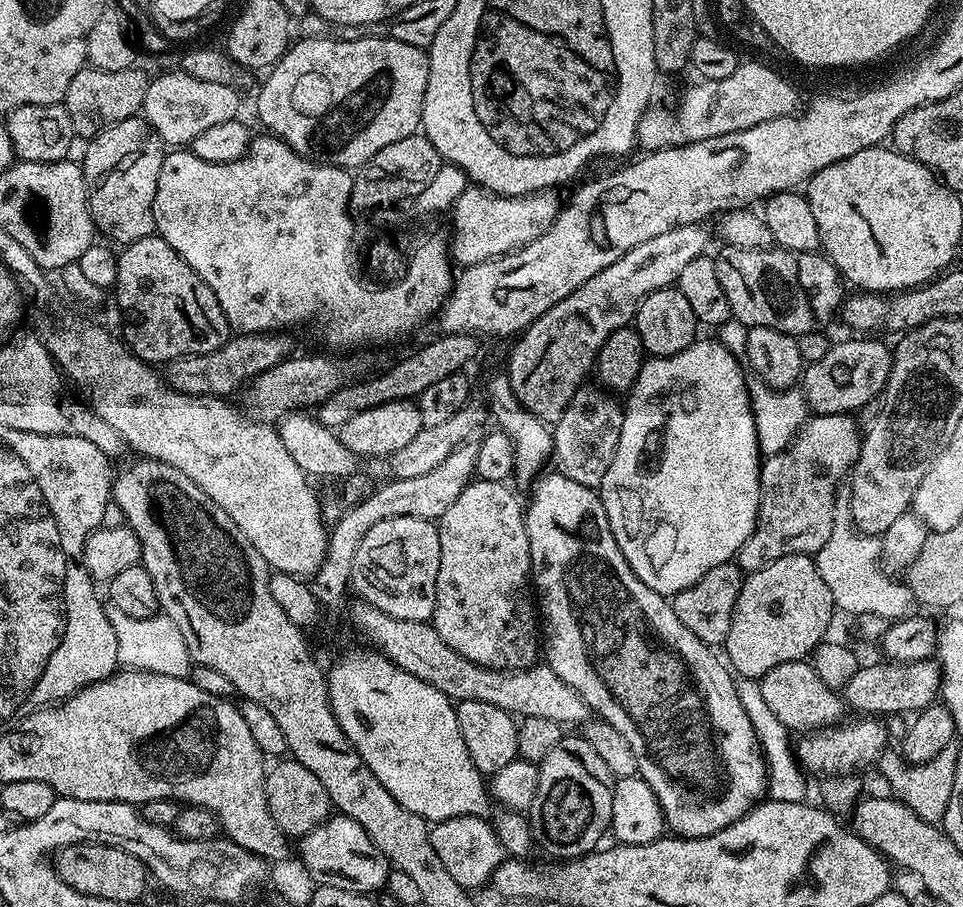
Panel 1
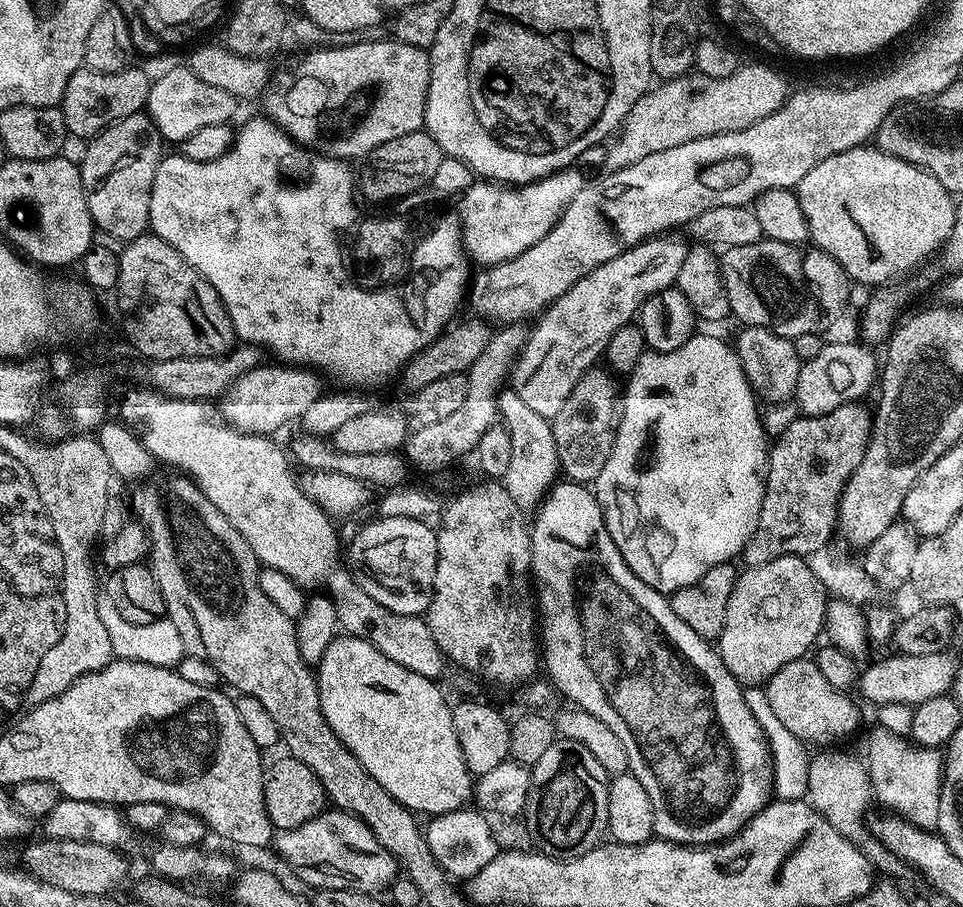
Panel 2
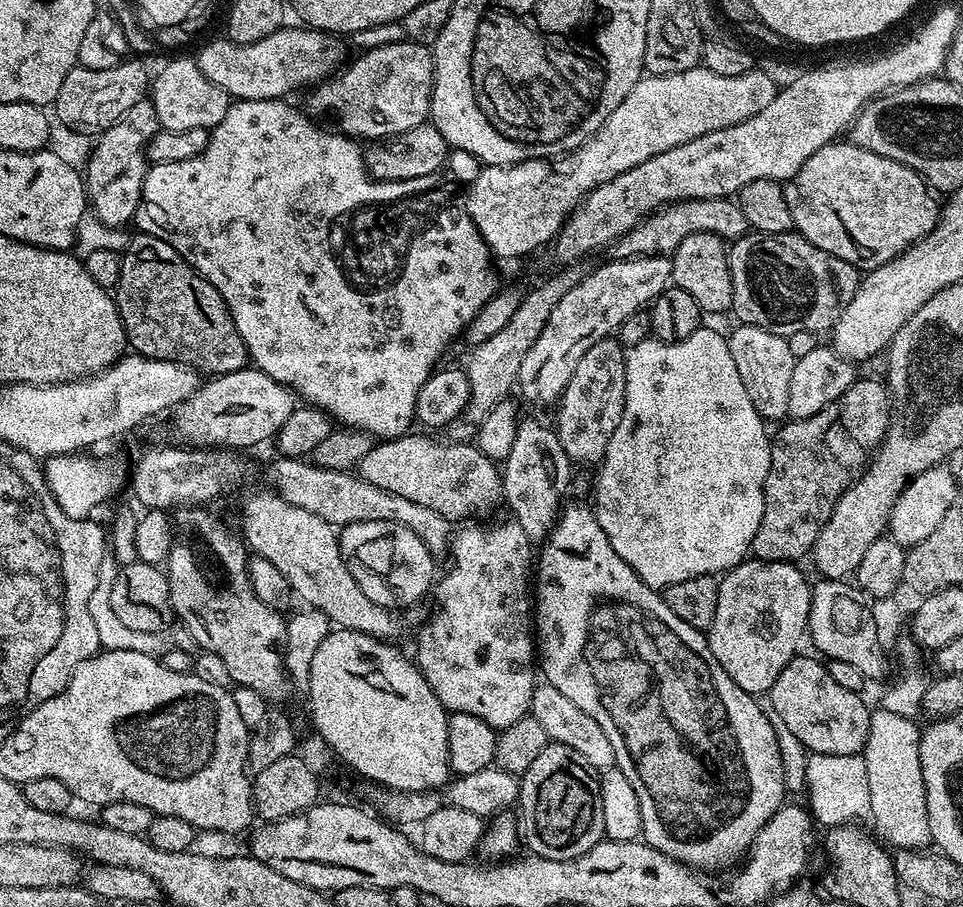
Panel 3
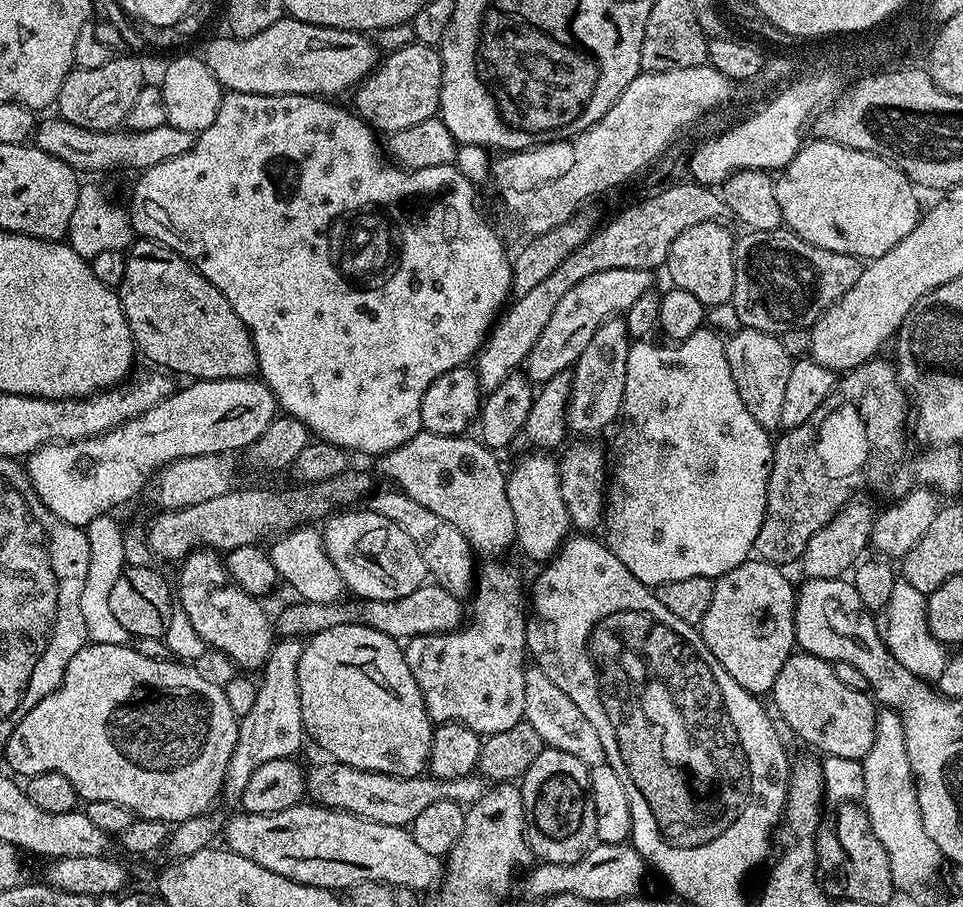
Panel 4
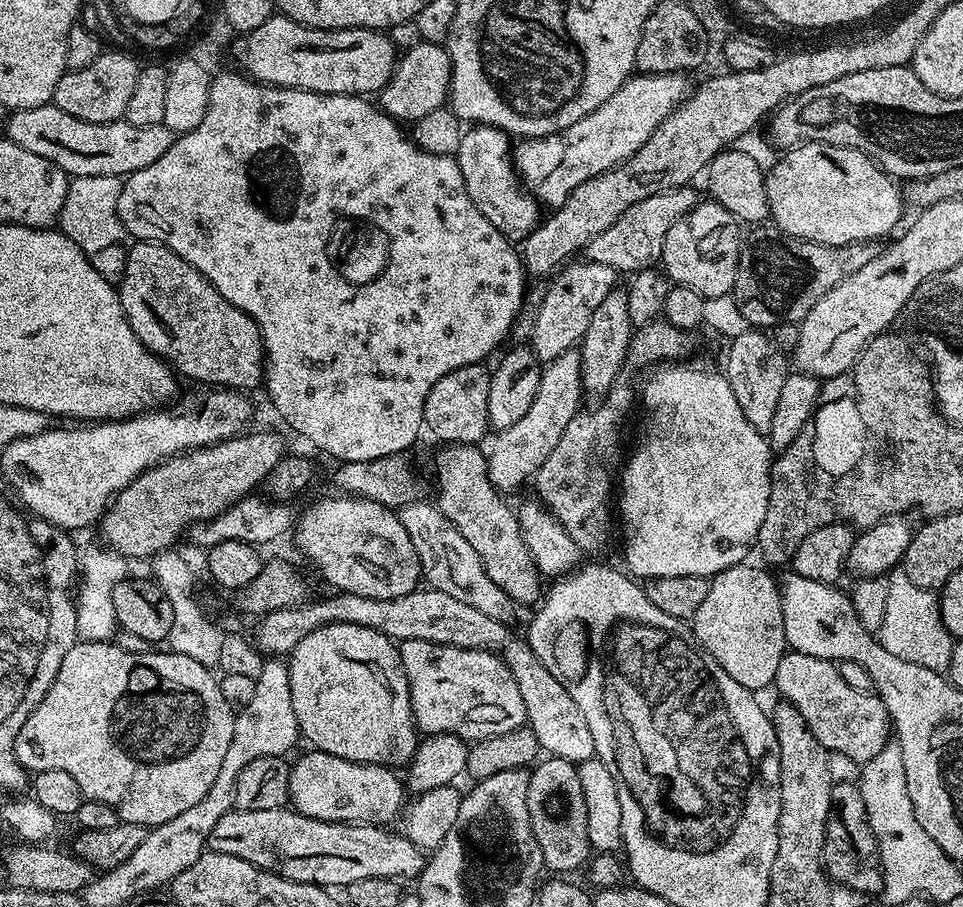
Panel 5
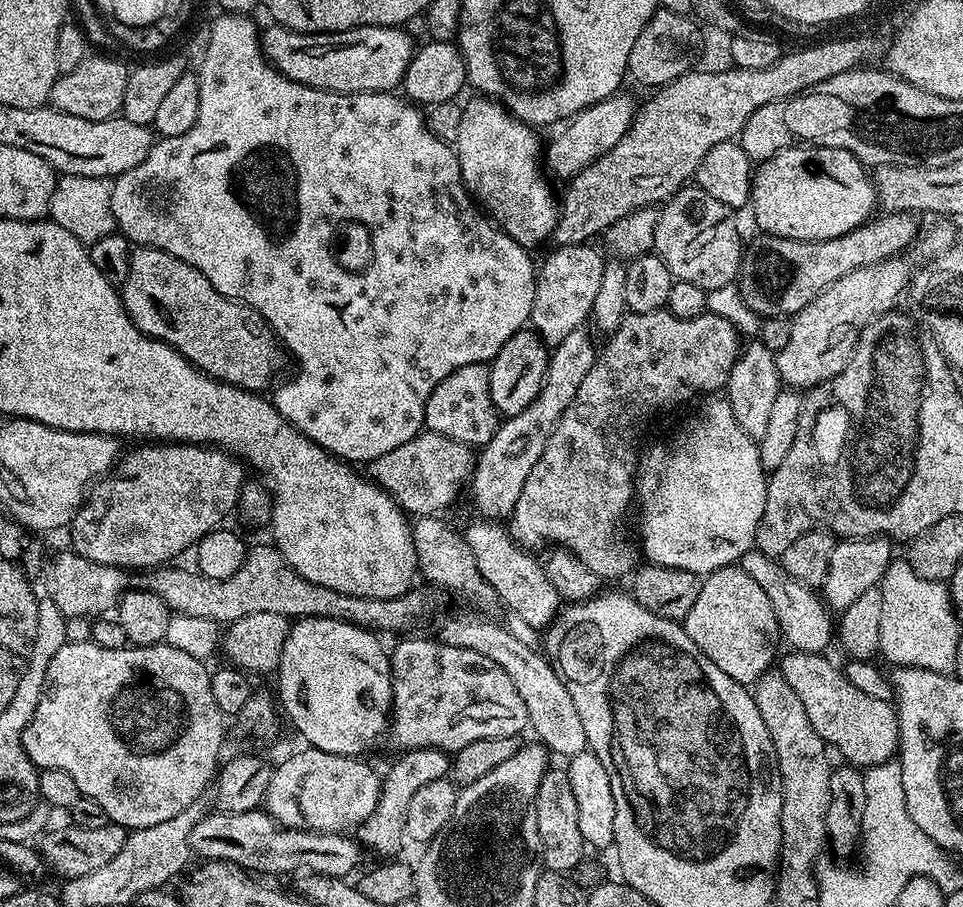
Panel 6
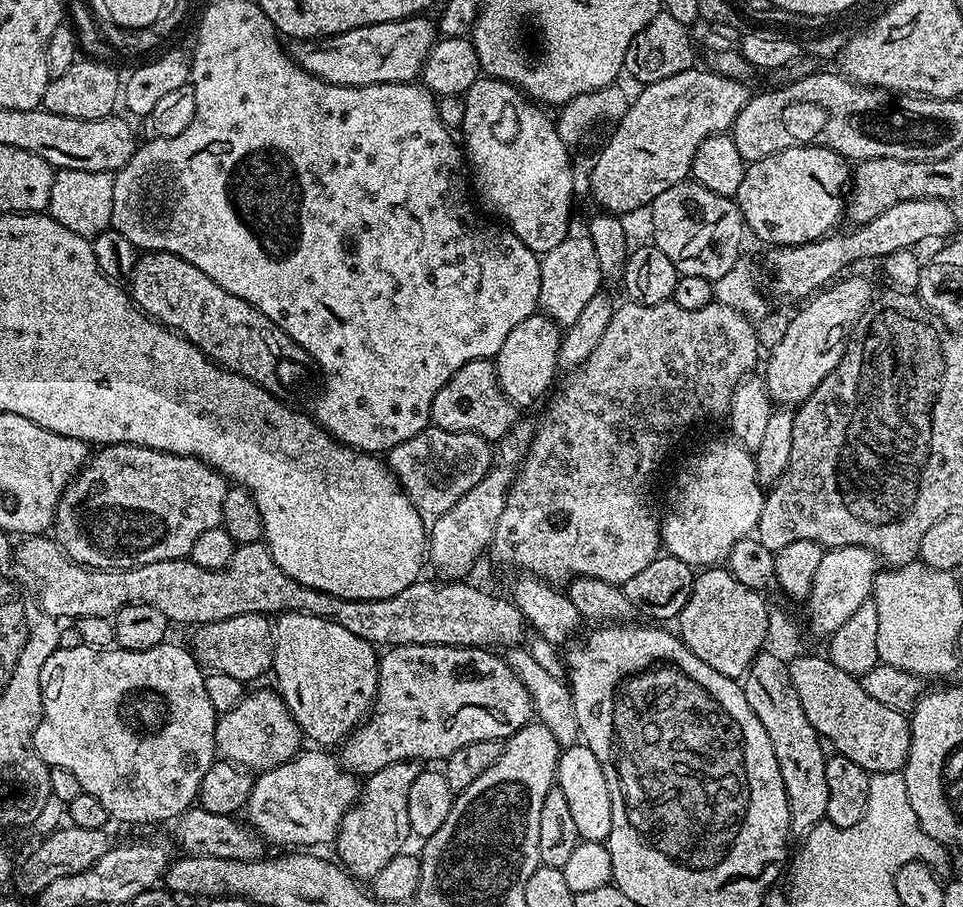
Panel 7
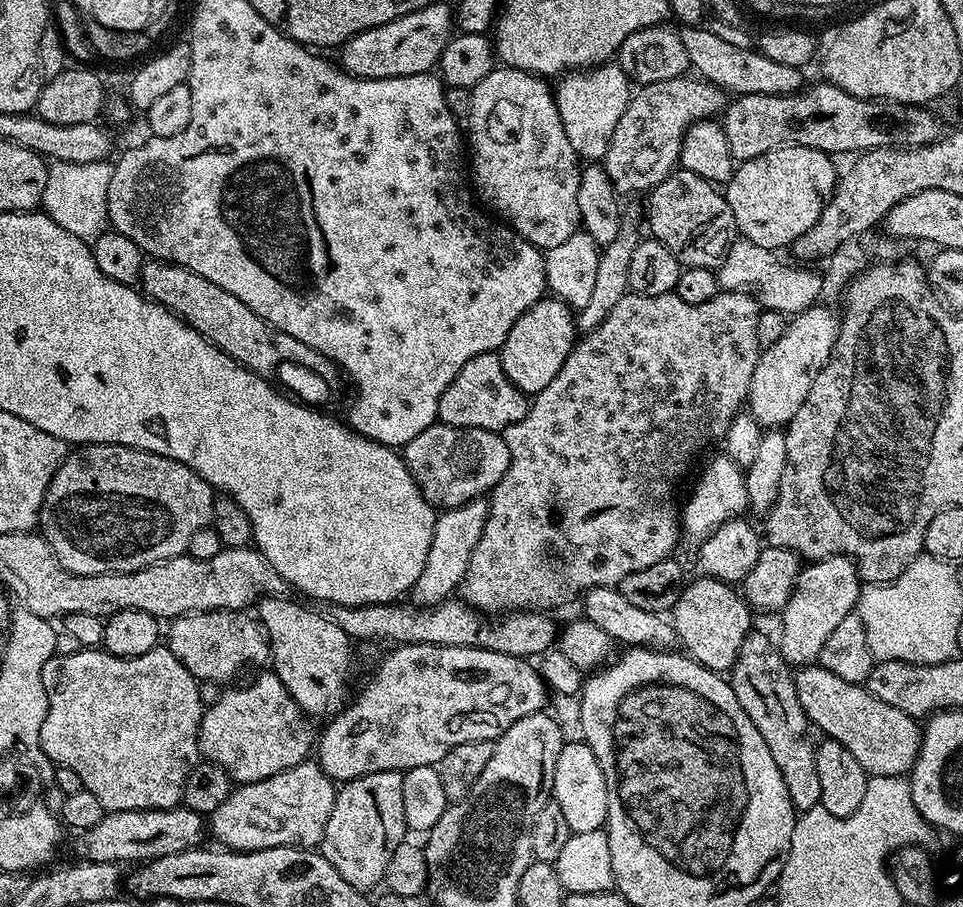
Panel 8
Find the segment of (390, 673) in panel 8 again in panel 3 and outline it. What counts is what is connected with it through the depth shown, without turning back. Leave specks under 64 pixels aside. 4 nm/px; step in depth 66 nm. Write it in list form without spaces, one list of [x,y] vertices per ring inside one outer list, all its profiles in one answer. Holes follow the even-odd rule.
[[[511,518],[497,524],[471,524],[451,537],[452,565],[434,588],[437,612],[433,616],[431,613],[417,631],[421,632],[416,636],[414,663],[445,710],[474,714],[474,718],[482,718],[491,728],[503,730],[529,715],[532,692],[538,683],[534,663],[534,596],[530,591],[534,544],[526,530]]]

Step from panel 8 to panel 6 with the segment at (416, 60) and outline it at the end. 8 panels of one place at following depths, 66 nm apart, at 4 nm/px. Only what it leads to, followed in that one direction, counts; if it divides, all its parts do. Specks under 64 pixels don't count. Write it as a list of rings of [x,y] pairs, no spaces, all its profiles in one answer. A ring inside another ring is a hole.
[[[273,23],[272,28],[263,29],[262,47],[268,63],[285,76],[299,84],[314,86],[318,90],[331,92],[392,92],[404,82],[404,75],[412,61],[414,43],[404,33],[403,27],[362,26],[341,32],[295,32]]]

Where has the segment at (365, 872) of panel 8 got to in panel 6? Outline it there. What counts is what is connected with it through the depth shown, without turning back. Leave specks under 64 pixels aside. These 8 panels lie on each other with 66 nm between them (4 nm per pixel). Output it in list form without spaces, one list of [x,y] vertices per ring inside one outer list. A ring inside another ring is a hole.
[[[409,748],[401,756],[404,757],[388,773],[383,773],[378,806],[358,829],[359,843],[367,851],[369,848],[377,852],[380,858],[395,857],[392,855],[406,844],[406,810],[410,810],[410,798],[414,798],[414,790],[418,790],[418,786],[426,786],[426,782],[443,780],[450,772],[449,753],[441,748]]]

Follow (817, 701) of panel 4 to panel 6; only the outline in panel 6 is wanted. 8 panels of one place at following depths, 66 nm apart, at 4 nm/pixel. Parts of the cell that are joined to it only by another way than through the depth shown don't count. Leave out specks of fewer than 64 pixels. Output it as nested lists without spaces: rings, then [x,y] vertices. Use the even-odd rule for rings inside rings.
[[[795,650],[787,654],[789,656],[785,658],[784,665],[779,665],[778,670],[786,682],[790,682],[794,694],[798,694],[806,710],[806,718],[810,718],[810,726],[818,730],[825,743],[838,746],[845,761],[861,770],[885,764],[897,755],[900,747],[900,717],[889,701],[862,694],[862,690],[857,690],[844,677],[839,667],[835,668],[827,660],[827,655]]]

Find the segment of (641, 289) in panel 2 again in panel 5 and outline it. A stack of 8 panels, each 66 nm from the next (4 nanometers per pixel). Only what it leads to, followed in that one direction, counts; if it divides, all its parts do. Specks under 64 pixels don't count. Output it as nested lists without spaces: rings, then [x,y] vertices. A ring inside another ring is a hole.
[[[569,263],[555,273],[551,281],[553,284],[540,300],[540,308],[535,309],[536,321],[532,327],[530,347],[532,353],[542,362],[558,358],[558,354],[573,351],[584,339],[590,326],[590,318],[594,318],[594,310],[598,310],[602,298],[606,298],[617,287],[618,274],[610,266],[576,263]]]

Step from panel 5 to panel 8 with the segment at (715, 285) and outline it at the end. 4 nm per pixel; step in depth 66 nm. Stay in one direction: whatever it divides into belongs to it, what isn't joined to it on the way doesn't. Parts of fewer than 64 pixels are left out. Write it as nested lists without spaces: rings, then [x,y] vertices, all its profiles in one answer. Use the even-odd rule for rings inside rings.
[[[673,170],[657,188],[653,188],[651,192],[647,193],[648,228],[652,231],[649,233],[655,240],[662,242],[662,246],[666,246],[666,250],[670,250],[670,254],[674,254],[674,258],[678,258],[681,268],[702,266],[713,270],[718,269],[723,259],[726,258],[731,244],[738,239],[734,214],[728,205],[728,197],[721,189],[719,192],[716,188],[719,187],[713,181],[703,180],[698,174]]]

